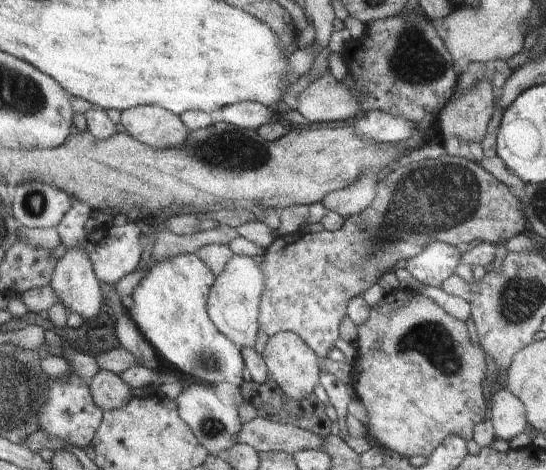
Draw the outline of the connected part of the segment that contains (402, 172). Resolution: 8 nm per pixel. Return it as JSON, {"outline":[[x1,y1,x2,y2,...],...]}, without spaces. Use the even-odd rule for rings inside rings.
{"outline":[[443,154,435,159,426,158,417,162,411,162,406,166,394,165,390,170,386,170,383,175,380,176,379,181,376,183,376,194,373,201,357,215,346,218,344,226,340,230,334,232,323,230,317,233,305,233,301,231,295,235,280,236,266,251,265,263,260,265,266,279,266,288,260,303,260,329,267,334,269,338,281,332,298,333,317,352,320,358,335,356,335,341,339,339,341,321,343,321,345,315,348,315,349,302,353,297,360,296,370,285,375,284,376,279,383,273,393,271,393,266,399,259,408,260,410,257,416,256,426,243,433,240,445,242,456,248,464,247,467,243,473,243,473,241,493,243,496,245,498,242,521,234,523,227,525,227,526,219,522,216,520,209,521,205,518,198,511,194,511,191,505,184,499,182,492,174,484,171,479,163,466,160,463,157]]}

